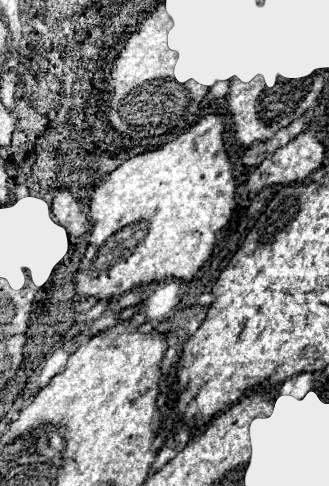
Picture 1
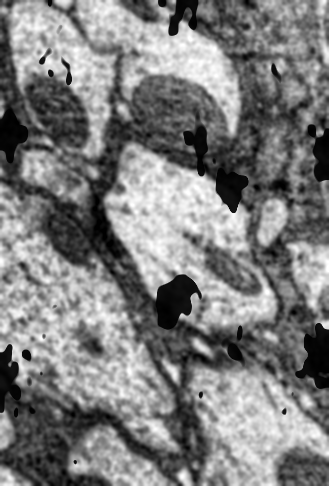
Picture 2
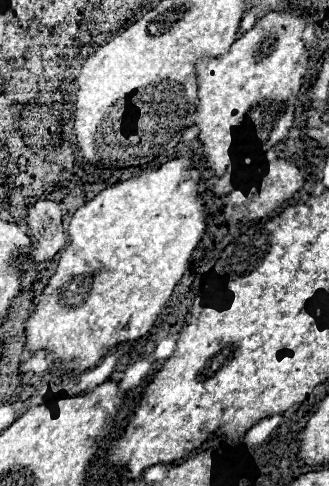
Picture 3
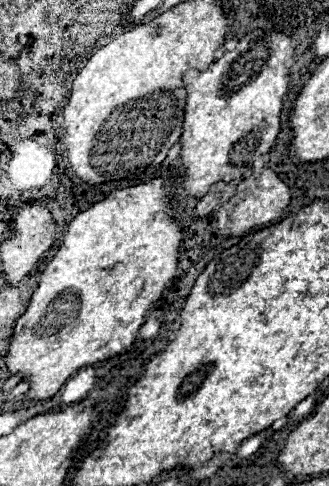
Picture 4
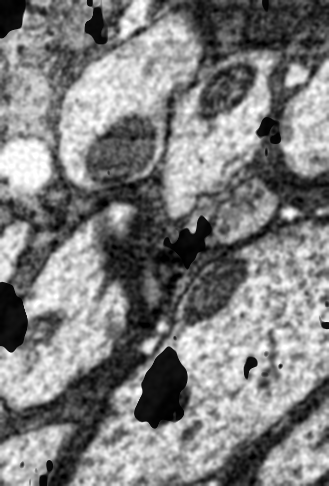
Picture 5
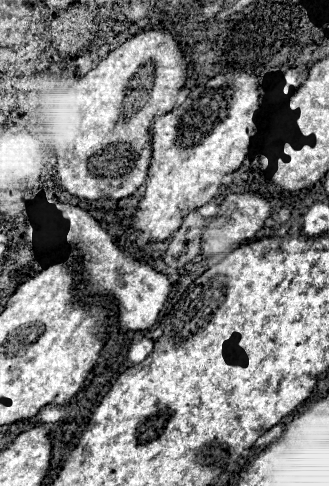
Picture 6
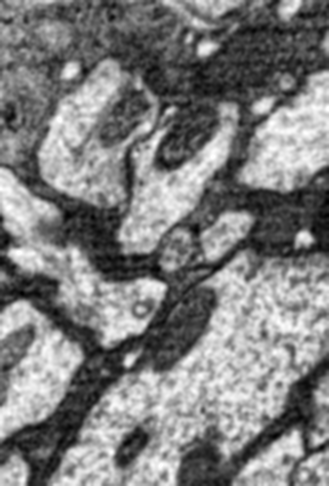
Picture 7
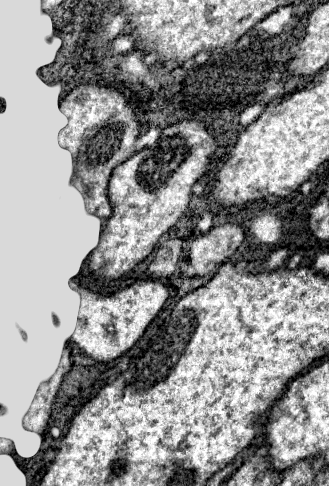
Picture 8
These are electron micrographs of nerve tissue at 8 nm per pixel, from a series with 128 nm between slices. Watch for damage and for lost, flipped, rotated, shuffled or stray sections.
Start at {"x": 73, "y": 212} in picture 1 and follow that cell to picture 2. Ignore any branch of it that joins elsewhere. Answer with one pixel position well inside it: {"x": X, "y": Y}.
{"x": 274, "y": 215}

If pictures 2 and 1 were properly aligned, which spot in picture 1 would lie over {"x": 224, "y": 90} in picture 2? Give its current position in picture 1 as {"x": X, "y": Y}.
{"x": 104, "y": 90}

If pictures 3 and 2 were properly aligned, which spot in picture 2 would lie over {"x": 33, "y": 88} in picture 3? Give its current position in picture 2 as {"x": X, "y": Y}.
{"x": 295, "y": 88}

